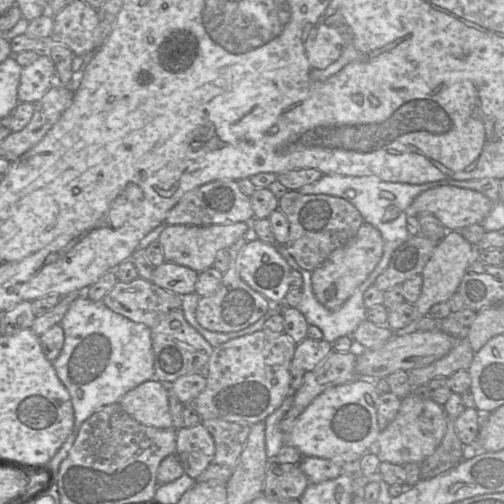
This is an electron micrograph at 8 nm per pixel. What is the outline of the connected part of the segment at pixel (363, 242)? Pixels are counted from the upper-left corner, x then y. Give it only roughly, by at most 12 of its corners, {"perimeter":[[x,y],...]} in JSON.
{"perimeter":[[364,221],[312,271],[318,302],[337,310],[382,255],[380,231]]}

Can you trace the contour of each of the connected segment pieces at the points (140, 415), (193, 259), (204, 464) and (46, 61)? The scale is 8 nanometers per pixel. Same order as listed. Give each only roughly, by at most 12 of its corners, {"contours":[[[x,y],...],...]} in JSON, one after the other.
{"contours":[[[148,380],[119,405],[142,425],[173,428],[169,390]],[[251,222],[167,225],[166,262],[199,273],[212,267]],[[197,425],[176,430],[175,455],[196,479],[211,463],[215,444]],[[38,54],[22,68],[19,102],[35,104],[56,82],[53,61]]]}

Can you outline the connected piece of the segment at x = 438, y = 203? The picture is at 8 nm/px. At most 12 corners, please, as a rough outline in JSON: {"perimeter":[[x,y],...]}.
{"perimeter":[[441,185],[416,196],[409,214],[432,214],[447,231],[481,224],[493,202]]}

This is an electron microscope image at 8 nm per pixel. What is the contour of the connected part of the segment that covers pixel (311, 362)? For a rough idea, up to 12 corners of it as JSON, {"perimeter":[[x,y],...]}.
{"perimeter":[[306,337],[297,343],[290,366],[294,395],[305,373],[332,349],[324,339]]}

